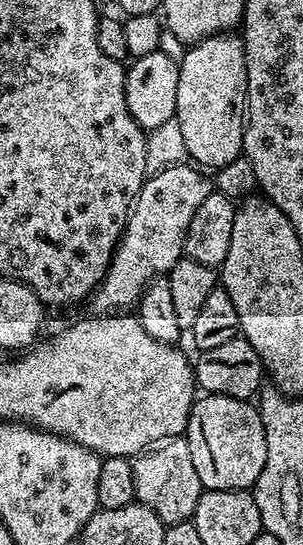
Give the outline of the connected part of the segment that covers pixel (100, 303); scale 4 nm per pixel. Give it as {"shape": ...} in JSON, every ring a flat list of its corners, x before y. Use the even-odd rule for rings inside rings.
{"shape":[[190,162,173,164,147,179,140,194,134,197,126,229,114,249,106,276,92,297,95,313,122,314,133,309,143,290,158,276,166,276,170,268,183,259,188,222,192,222,192,214,196,214,210,191,211,177]]}

